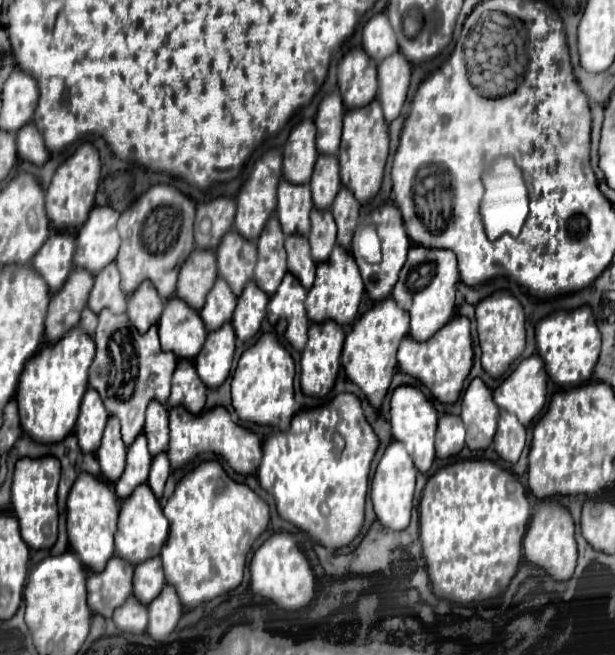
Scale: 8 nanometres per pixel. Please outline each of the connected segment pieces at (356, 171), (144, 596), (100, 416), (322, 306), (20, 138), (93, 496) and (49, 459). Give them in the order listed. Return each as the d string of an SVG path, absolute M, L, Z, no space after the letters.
M374 99L366 107L346 111L342 143L338 151L340 177L342 185L348 187L360 203L366 203L380 191L386 157L388 157L388 123L382 117L380 103Z
M160 557L146 559L146 563L138 563L138 567L134 569L134 597L140 603L148 605L150 599L154 599L154 595L158 595L164 585L166 581Z
M90 387L84 393L82 405L80 405L80 415L78 415L76 429L74 429L74 433L78 437L78 445L82 451L94 453L98 449L106 421L108 421L108 411L106 411L98 391L94 391Z
M336 245L332 255L324 263L318 263L316 267L316 281L306 297L306 313L314 323L334 321L338 325L350 325L358 315L362 293L364 293L362 275L358 275L358 265L354 255L344 247Z
M26 123L26 127L18 131L16 145L18 145L18 155L36 165L42 165L50 157L50 153L46 151L46 145L42 143L42 135L38 135L38 129L34 127L34 123Z
M78 475L76 483L72 485L68 493L68 545L82 563L90 571L102 571L106 567L106 561L114 555L114 531L118 521L118 497L114 495L112 487L106 481L98 481L94 475Z
M46 455L38 459L18 459L12 479L12 505L20 523L20 535L32 549L48 549L58 537L58 507L56 489L60 481L60 463L56 457Z

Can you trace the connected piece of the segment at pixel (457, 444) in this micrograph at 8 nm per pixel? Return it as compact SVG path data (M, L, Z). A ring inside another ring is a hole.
M442 415L436 431L436 457L448 459L464 447L464 423L458 415Z

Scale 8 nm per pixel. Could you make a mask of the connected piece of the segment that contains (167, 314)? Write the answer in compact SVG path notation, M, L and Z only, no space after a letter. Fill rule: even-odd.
M170 297L158 321L158 333L164 351L172 351L180 359L194 359L208 331L196 309L178 297Z

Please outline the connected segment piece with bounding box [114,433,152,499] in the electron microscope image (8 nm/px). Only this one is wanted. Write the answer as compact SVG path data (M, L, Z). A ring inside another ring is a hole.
M138 435L138 439L134 439L134 443L128 447L128 455L126 455L126 469L122 473L122 477L118 479L118 483L114 485L114 491L120 499L126 499L134 487L146 483L148 479L148 471L150 471L150 461L152 455L148 451L148 443L146 443L146 435Z

